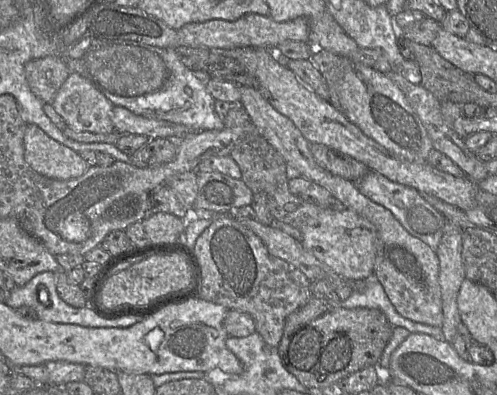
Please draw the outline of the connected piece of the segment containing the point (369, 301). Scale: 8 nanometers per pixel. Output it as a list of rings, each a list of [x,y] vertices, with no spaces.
[[[374,273],[362,281],[354,282],[354,290],[346,300],[341,302],[341,306],[347,309],[379,309],[394,327],[401,326],[411,333],[425,333],[437,340],[445,341],[441,327],[426,325],[403,317],[389,300],[382,284]]]

